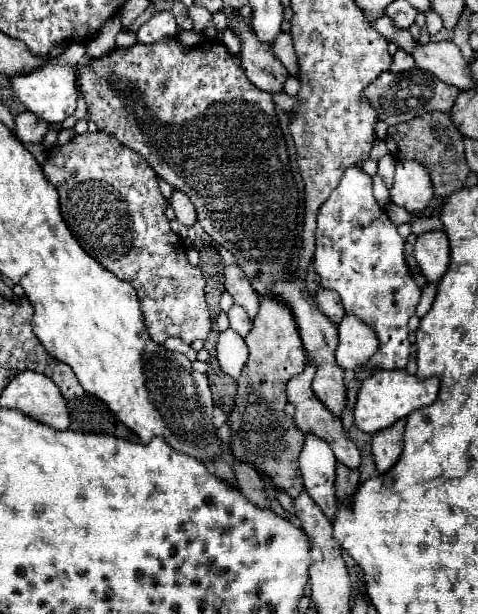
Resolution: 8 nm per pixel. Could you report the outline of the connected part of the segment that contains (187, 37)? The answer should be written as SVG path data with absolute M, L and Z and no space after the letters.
M179 31L179 33L177 33L177 39L181 39L181 43L183 43L187 49L195 47L195 45L201 41L201 37L199 37L197 31Z

